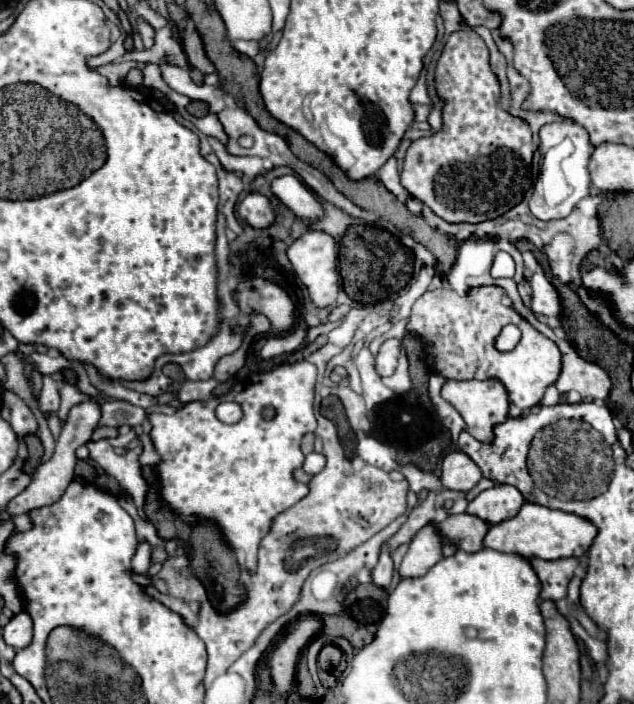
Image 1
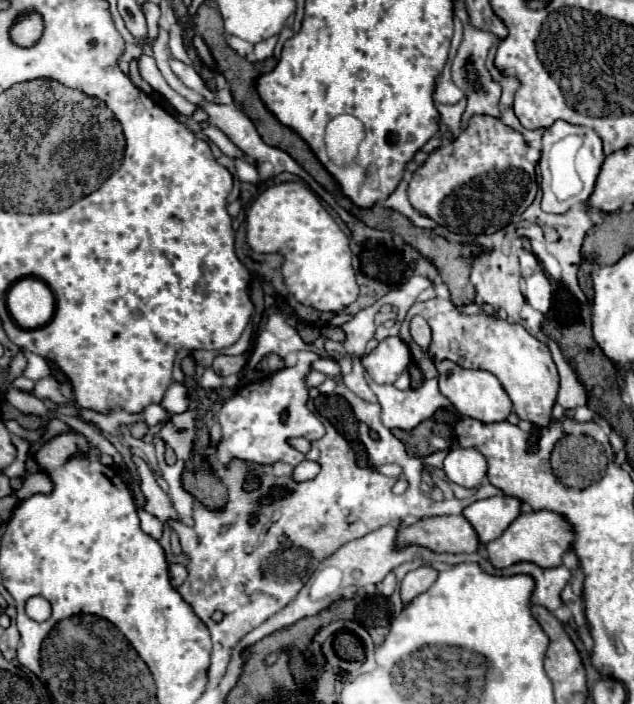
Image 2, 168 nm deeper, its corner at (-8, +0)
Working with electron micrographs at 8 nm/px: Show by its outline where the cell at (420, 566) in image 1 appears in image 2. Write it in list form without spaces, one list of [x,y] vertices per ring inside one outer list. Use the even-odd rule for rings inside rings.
[[[419,566],[417,570],[407,572],[407,576],[401,582],[401,598],[403,598],[403,604],[411,602],[417,594],[425,592],[435,582],[437,574],[439,572],[435,568],[431,568],[431,566]]]

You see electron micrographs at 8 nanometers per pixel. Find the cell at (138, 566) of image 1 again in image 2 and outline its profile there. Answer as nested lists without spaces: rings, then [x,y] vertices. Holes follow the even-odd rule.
[[[139,510],[139,518],[141,518],[141,530],[143,530],[145,534],[149,534],[151,538],[159,540],[161,534],[163,534],[163,524],[161,524],[153,514],[149,514],[149,512],[145,512],[145,510]]]

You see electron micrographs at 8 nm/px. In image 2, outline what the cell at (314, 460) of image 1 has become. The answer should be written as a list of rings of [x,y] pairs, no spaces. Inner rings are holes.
[[[303,460],[303,462],[301,462],[297,468],[295,468],[295,472],[293,472],[293,478],[295,478],[297,482],[311,480],[311,478],[315,478],[315,476],[319,474],[319,470],[321,470],[321,464],[319,464],[319,462]]]

